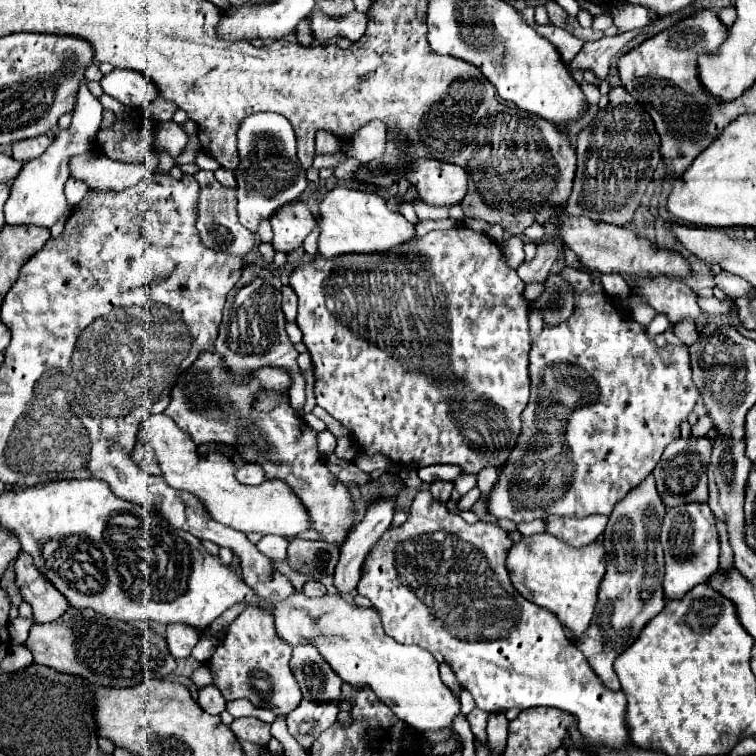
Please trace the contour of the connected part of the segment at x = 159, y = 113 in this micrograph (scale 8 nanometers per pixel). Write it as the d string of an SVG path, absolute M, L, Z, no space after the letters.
M157 97L157 99L149 105L149 111L153 113L153 117L155 117L157 121L171 121L175 109L177 109L177 105L175 105L173 101L163 99L163 97Z

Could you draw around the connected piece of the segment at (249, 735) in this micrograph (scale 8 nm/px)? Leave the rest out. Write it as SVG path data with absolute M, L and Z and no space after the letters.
M241 717L231 723L231 731L237 735L237 739L255 743L255 745L267 745L271 739L269 723L257 719L257 717Z

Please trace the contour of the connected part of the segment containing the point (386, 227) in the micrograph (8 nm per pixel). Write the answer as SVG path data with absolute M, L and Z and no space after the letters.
M337 185L325 195L319 221L319 255L323 259L333 259L343 253L381 253L417 237L415 225L409 223L401 213L391 211L387 201L377 191L361 191Z

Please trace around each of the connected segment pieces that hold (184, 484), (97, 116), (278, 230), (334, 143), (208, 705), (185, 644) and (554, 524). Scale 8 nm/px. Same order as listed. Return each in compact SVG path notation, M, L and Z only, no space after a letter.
M163 413L149 415L139 427L139 443L149 445L161 463L163 479L173 487L195 495L215 521L229 525L237 531L279 535L293 539L305 531L311 531L311 517L301 499L291 491L285 481L265 481L261 485L243 485L237 481L237 465L221 451L199 455L195 443L183 433L175 421Z
M87 83L79 87L77 107L73 111L73 121L67 129L59 129L53 143L41 157L35 157L23 165L19 175L11 185L11 195L5 203L5 223L7 225L37 225L51 227L61 215L69 211L69 203L63 195L63 185L71 177L69 161L71 157L91 151L95 145L95 137L99 133L99 125L103 121L103 105L101 101L89 93Z
M291 201L283 205L283 209L279 209L275 215L271 215L269 223L273 229L273 249L289 253L301 247L303 239L315 227L315 217L305 201Z
M317 131L315 135L315 153L337 153L341 149L341 141L327 131Z
M207 685L199 689L199 697L197 703L211 715L219 715L225 711L225 699L221 695L221 691L215 685Z
M183 623L167 625L167 645L175 659L189 657L199 637L201 633L197 629L191 629L191 625L183 625Z
M591 515L583 519L549 517L545 523L547 523L547 533L555 535L557 539L565 541L571 547L583 547L587 543L597 541L597 537L603 533L607 525L607 517L599 517L599 515Z

